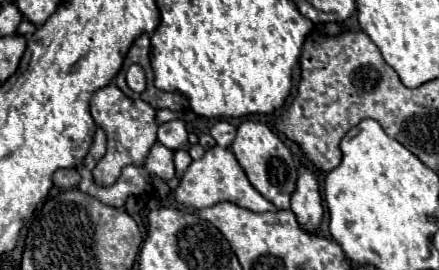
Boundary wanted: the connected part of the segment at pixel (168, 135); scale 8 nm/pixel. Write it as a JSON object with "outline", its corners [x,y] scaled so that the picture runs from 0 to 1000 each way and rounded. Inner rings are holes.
{"outline":[[[408,441],[378,452],[360,478],[360,522],[383,552],[396,552],[396,559],[412,552],[428,530],[424,470],[424,456]]]}

